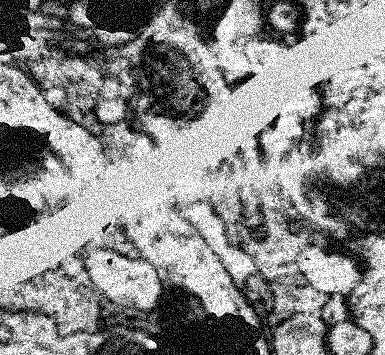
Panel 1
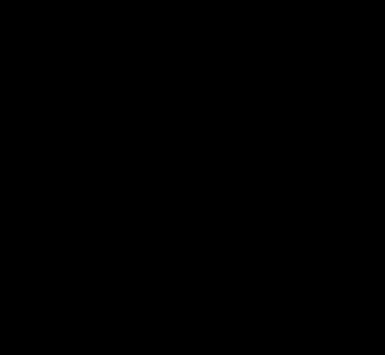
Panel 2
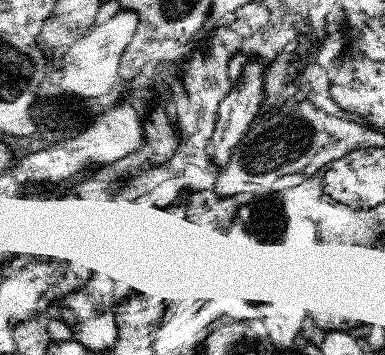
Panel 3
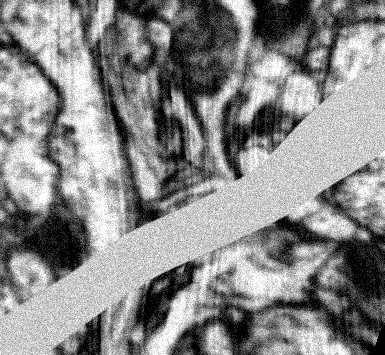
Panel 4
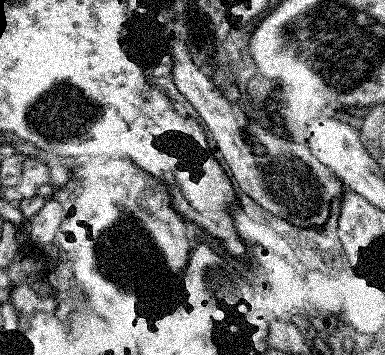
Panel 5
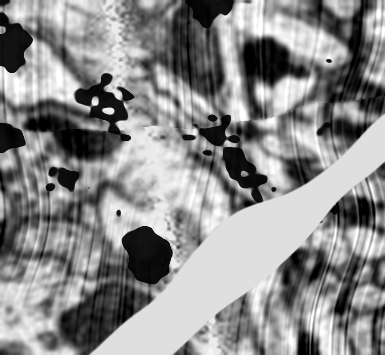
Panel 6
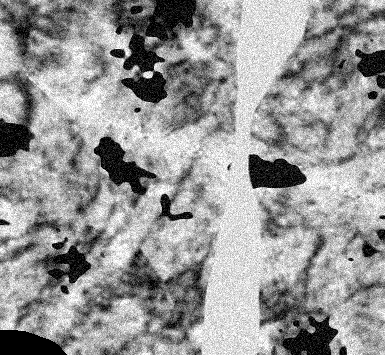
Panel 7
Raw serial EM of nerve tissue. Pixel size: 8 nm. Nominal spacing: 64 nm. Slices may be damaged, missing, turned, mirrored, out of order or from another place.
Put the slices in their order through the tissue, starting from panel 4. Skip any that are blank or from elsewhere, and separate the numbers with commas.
4, 7, 1, 6, 3, 5

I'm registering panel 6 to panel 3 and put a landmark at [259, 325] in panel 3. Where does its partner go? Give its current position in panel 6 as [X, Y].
[331, 75]

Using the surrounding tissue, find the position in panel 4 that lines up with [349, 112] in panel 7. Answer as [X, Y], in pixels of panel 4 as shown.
[104, 5]

